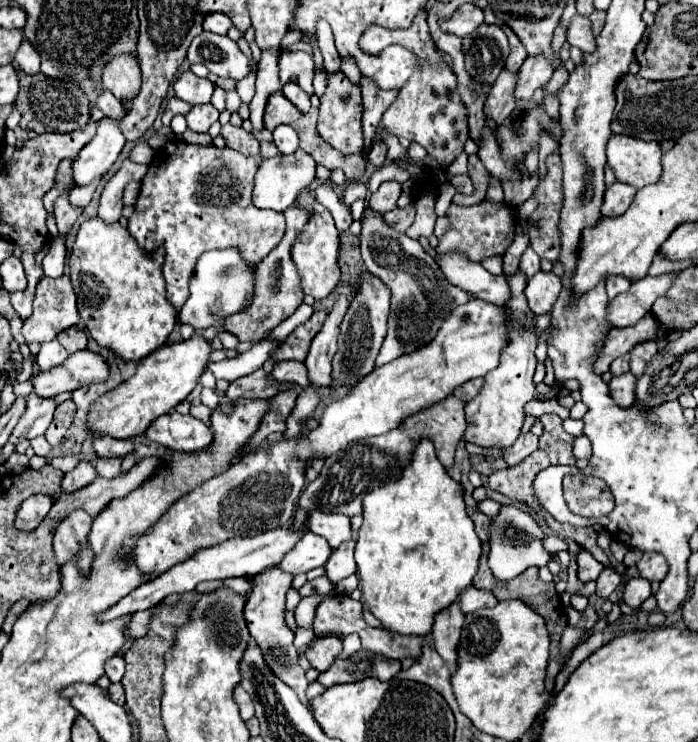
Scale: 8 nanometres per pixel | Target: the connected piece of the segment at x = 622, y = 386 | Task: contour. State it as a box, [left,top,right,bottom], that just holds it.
[608,372,636,408]

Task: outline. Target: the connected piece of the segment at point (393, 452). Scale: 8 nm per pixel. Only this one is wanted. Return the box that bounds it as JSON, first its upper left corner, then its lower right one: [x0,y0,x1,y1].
[294,396,466,530]

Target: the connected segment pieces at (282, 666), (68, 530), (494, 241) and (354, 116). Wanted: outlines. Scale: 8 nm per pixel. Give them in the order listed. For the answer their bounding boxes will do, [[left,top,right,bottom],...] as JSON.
[[244,568,308,704],[54,510,94,576],[436,200,516,262],[318,72,364,154]]

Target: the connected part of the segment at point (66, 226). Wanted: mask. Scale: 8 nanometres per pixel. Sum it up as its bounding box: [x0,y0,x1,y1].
[54,190,82,236]

